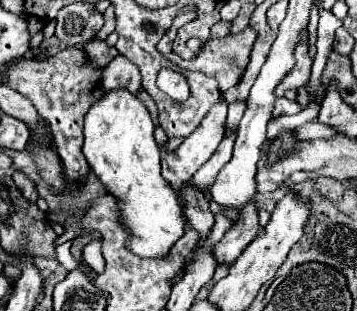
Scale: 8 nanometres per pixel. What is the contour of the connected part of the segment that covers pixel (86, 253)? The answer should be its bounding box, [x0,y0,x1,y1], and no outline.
[83,241,103,273]

